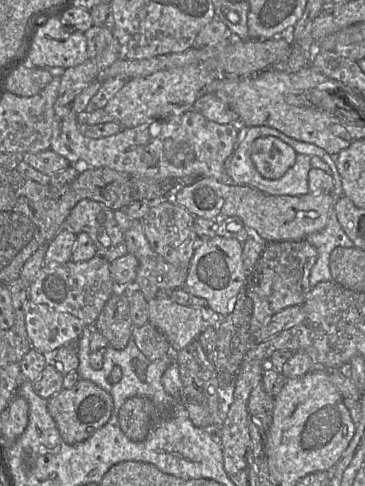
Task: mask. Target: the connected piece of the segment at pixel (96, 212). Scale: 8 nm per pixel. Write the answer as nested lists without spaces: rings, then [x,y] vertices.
[[[82,199],[74,206],[62,228],[76,235],[87,233],[98,253],[124,242],[124,233],[115,220],[114,211],[103,203],[90,199]]]

